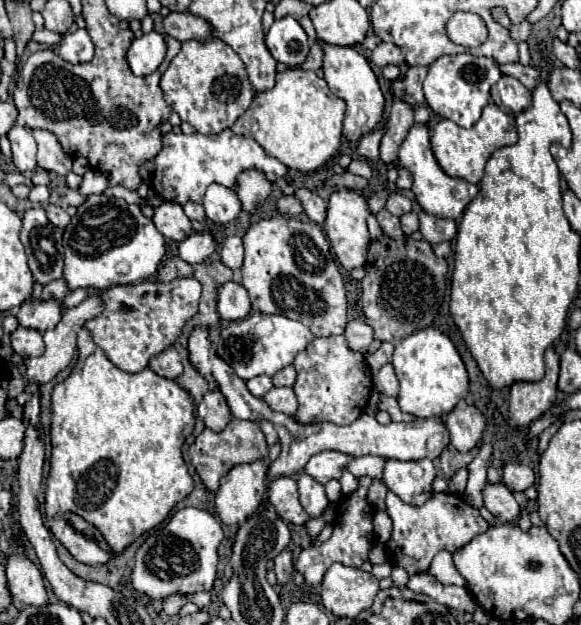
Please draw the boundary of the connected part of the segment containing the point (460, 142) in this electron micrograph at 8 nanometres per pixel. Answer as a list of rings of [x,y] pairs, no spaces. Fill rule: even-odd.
[[[494,103],[484,107],[480,121],[474,123],[470,129],[464,129],[450,119],[440,119],[434,125],[432,137],[430,137],[434,157],[436,157],[438,165],[442,167],[442,171],[450,177],[460,177],[460,179],[474,183],[474,185],[480,183],[480,179],[484,175],[484,165],[486,165],[488,157],[494,153],[494,149],[504,147],[504,145],[512,145],[516,141],[518,141],[518,133],[516,133],[514,117],[500,111]]]

